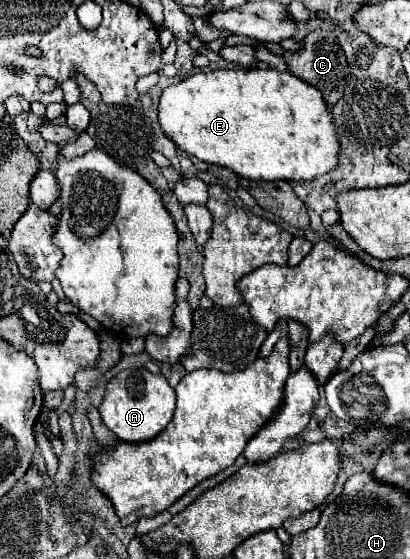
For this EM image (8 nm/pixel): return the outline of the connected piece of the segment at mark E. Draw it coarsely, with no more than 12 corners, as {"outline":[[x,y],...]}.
{"outline":[[283,70],[197,72],[163,132],[251,180],[339,166],[323,94]]}

